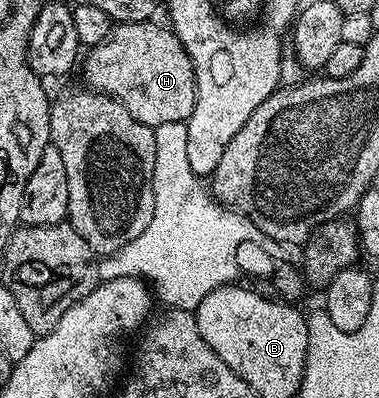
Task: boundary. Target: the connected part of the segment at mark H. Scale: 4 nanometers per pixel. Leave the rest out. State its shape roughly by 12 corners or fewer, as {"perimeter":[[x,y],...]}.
{"perimeter":[[116,24],[83,73],[141,123],[186,121],[195,72],[175,30]]}

